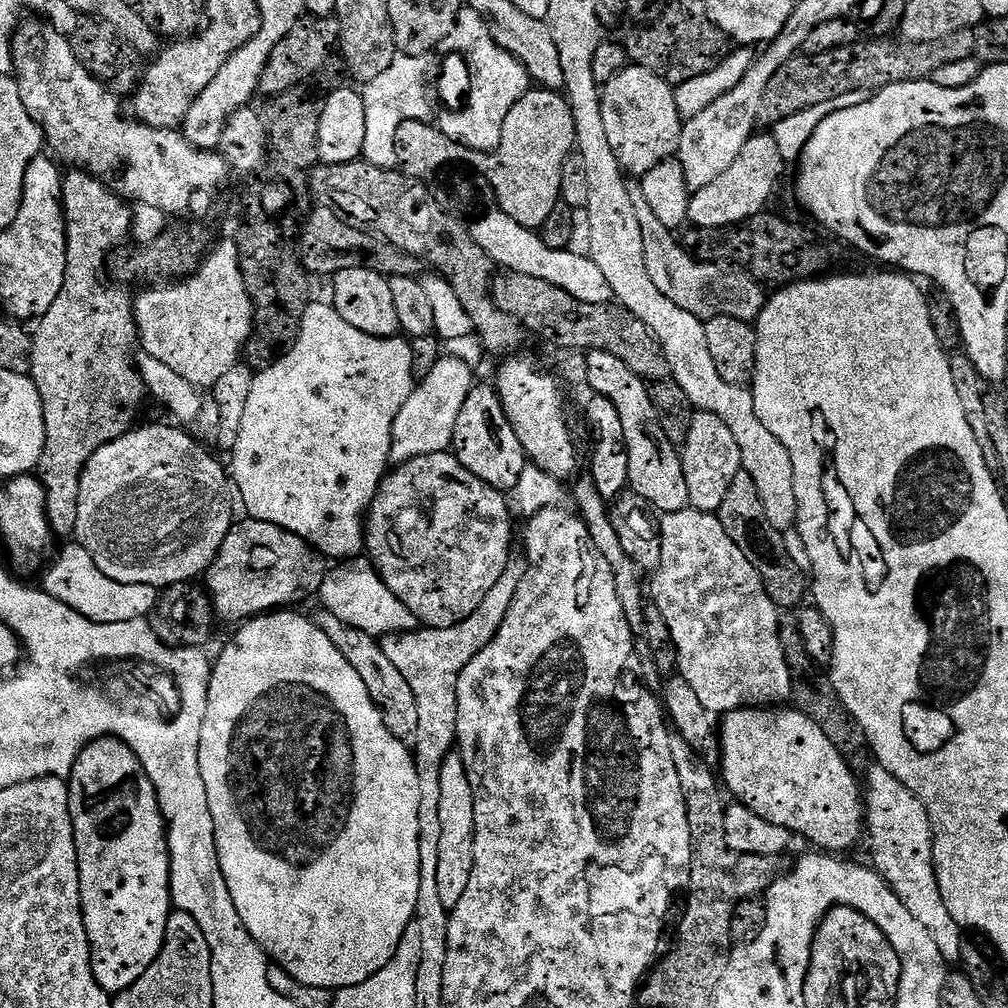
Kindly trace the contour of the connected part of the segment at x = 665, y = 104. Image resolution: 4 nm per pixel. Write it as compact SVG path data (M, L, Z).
M640 65L626 66L601 87L602 122L610 148L627 175L642 178L680 149L683 117L677 108L675 89Z

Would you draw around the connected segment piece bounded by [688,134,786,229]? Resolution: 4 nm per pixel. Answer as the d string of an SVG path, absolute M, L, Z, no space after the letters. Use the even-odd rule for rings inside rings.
M754 134L742 146L742 154L710 186L702 186L691 193L688 219L697 229L725 228L759 216L769 207L768 199L776 188L776 179L783 174L786 162L778 154L778 144L770 134Z

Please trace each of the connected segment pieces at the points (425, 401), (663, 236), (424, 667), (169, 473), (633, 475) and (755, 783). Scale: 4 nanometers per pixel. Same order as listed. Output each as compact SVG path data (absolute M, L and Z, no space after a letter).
M445 355L436 363L434 370L430 370L430 374L413 387L410 398L406 398L406 406L402 406L402 410L398 410L398 418L394 418L391 459L396 464L405 464L407 460L447 452L452 448L458 414L462 414L462 406L474 387L472 372L473 365Z
M639 187L628 189L630 206L634 208L634 218L642 230L642 254L646 254L646 274L654 281L654 286L674 302L686 314L694 314L705 322L714 318L738 318L738 322L752 324L762 314L766 303L766 292L757 280L746 272L733 270L723 264L708 264L697 260L683 243L675 240L673 229L662 226L654 215L654 210L640 193Z
M513 554L508 557L506 570L502 570L502 578L494 582L490 594L482 598L478 610L466 617L461 624L455 624L453 628L429 628L421 627L410 632L393 632L392 635L383 637L382 645L387 658L393 662L402 674L410 688L414 690L414 702L418 702L418 738L414 745L414 759L416 761L416 773L418 774L418 826L421 830L439 829L438 801L439 787L441 785L442 762L453 751L456 742L456 723L458 722L458 678L462 670L470 661L479 654L486 645L498 634L502 622L506 618L506 610L510 610L510 602L514 602L514 594L518 594L518 586L524 577L526 560L523 555Z
M152 424L149 428L137 427L135 430L126 433L122 438L110 442L106 446L98 449L86 462L84 473L80 479L80 489L78 490L78 526L76 527L75 539L94 558L94 566L119 584L149 584L158 590L163 590L170 584L183 584L197 579L196 575L207 573L211 568L226 534L232 528L234 517L232 517L232 504L227 500L228 488L230 492L230 476L224 468L208 452L203 452L190 437L179 427L167 428L164 424Z
M605 352L587 353L588 385L597 396L604 396L613 403L621 419L622 433L625 435L624 454L629 460L628 483L631 491L640 497L645 505L657 508L660 514L681 512L689 507L688 491L684 478L684 461L677 445L671 444L658 426L654 406L650 402L648 384L626 366L626 362Z
M765 706L739 708L727 713L721 720L724 721L721 724L719 721L718 724L718 744L720 740L720 768L718 767L718 772L722 777L723 787L725 789L728 787L736 795L733 797L739 803L746 805L754 814L758 814L758 818L766 818L766 822L774 822L774 826L782 826L787 832L791 832L793 837L800 839L801 836L802 839L812 843L813 849L823 850L828 854L844 854L847 848L852 848L859 842L860 831L862 834L866 828L866 809L862 803L862 788L858 783L858 776L855 776L848 769L849 761L844 753L836 749L834 742L830 742L830 738L826 738L826 734L822 734L822 730L818 730L818 726L810 717L796 711L795 707L792 706Z

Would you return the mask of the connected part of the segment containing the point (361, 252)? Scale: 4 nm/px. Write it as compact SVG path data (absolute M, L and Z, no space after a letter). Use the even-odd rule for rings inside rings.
M319 206L313 207L313 209L308 220L306 216L303 221L298 241L300 262L304 266L304 271L313 277L331 278L342 270L354 270L355 268L374 270L389 278L393 276L419 277L421 275L422 262L416 256L406 254L402 250L398 250L398 246L388 244L362 230L354 230L354 226L346 226L346 222L342 222L342 218L338 218L338 214L334 214L334 210Z

